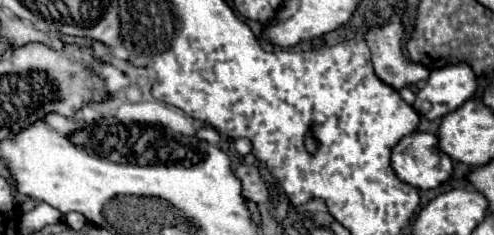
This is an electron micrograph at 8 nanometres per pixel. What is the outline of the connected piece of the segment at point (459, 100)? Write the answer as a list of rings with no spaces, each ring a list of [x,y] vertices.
[[[455,64],[449,68],[439,68],[431,72],[425,86],[419,90],[413,108],[421,112],[421,102],[429,100],[433,108],[423,116],[427,120],[443,118],[445,114],[457,110],[463,102],[467,102],[477,90],[477,78],[469,64]]]

